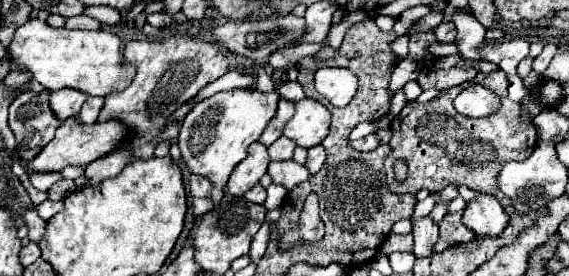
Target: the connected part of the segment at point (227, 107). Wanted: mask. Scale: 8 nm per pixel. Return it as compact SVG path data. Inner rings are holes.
M235 88L213 94L185 116L179 132L179 148L189 170L207 176L215 184L211 194L215 206L221 200L231 170L247 156L247 146L259 140L265 126L275 116L279 98L279 94L263 94L253 88Z

